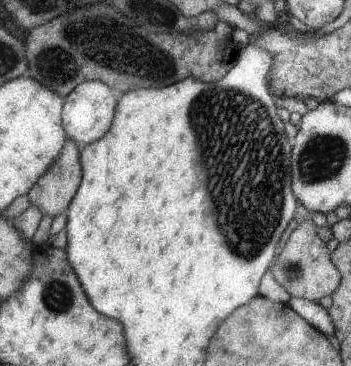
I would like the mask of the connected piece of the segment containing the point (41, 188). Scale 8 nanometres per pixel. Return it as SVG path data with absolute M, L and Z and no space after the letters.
M68 139L61 159L38 181L28 195L32 204L40 207L45 215L53 218L70 208L84 178L81 152L75 140Z

